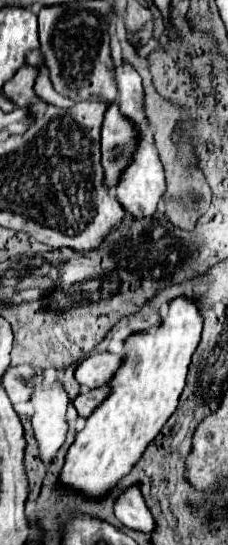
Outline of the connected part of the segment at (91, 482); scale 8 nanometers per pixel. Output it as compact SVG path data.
M176 297L168 305L168 317L166 321L160 319L156 325L156 331L136 331L126 339L126 353L120 369L112 375L112 381L108 383L110 395L92 411L92 415L86 419L86 427L76 435L74 443L68 449L64 469L60 473L60 481L68 485L70 489L78 489L88 497L102 497L106 495L114 483L124 477L132 465L140 459L146 445L160 433L162 425L168 421L168 417L174 413L180 393L186 383L186 373L190 365L190 357L196 351L196 345L200 343L204 317L200 315L200 307L196 299L190 297Z

